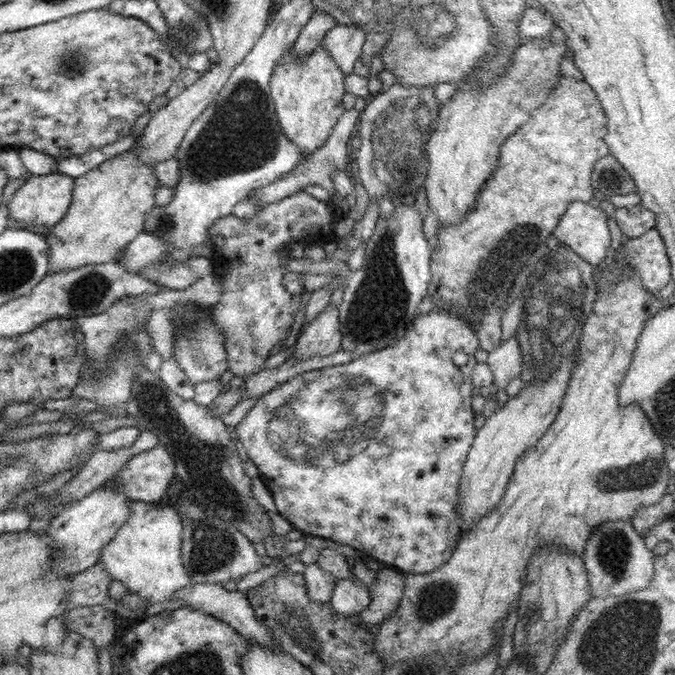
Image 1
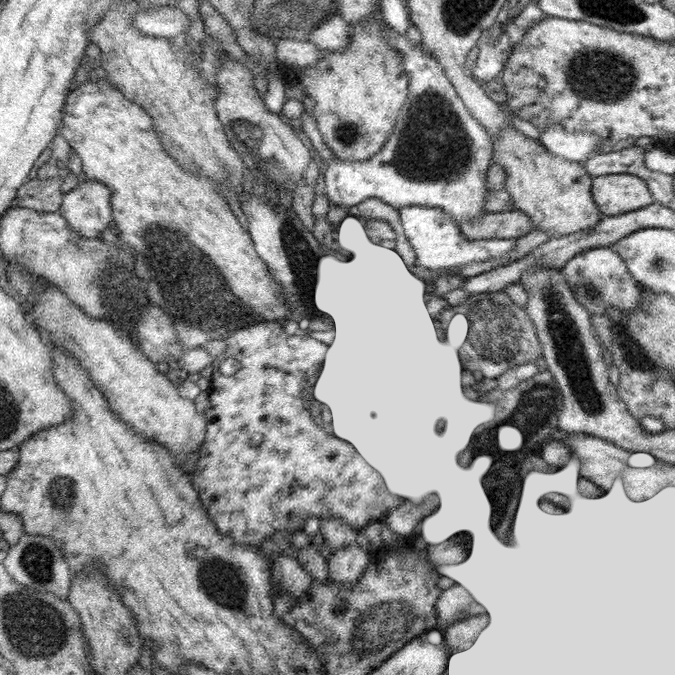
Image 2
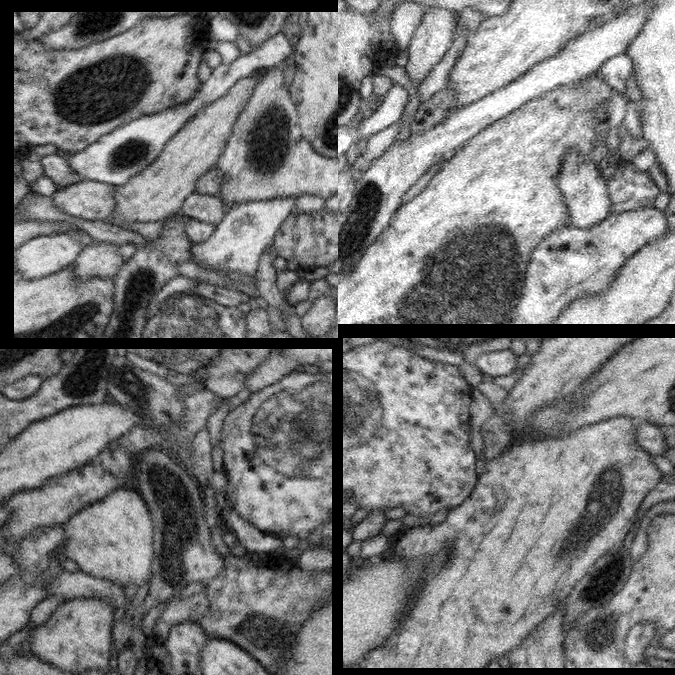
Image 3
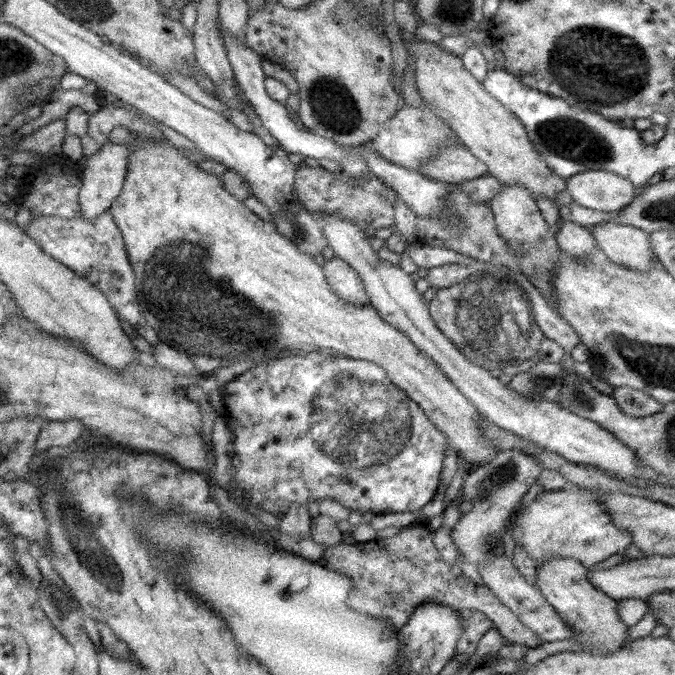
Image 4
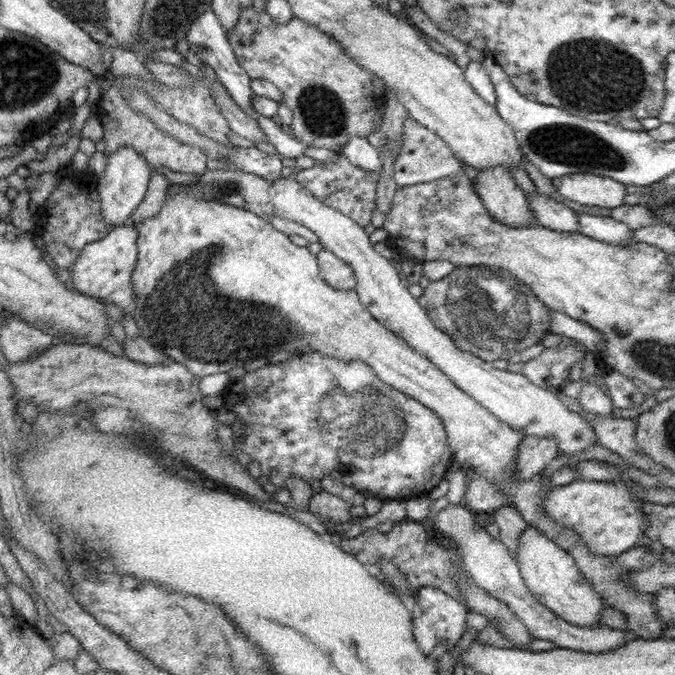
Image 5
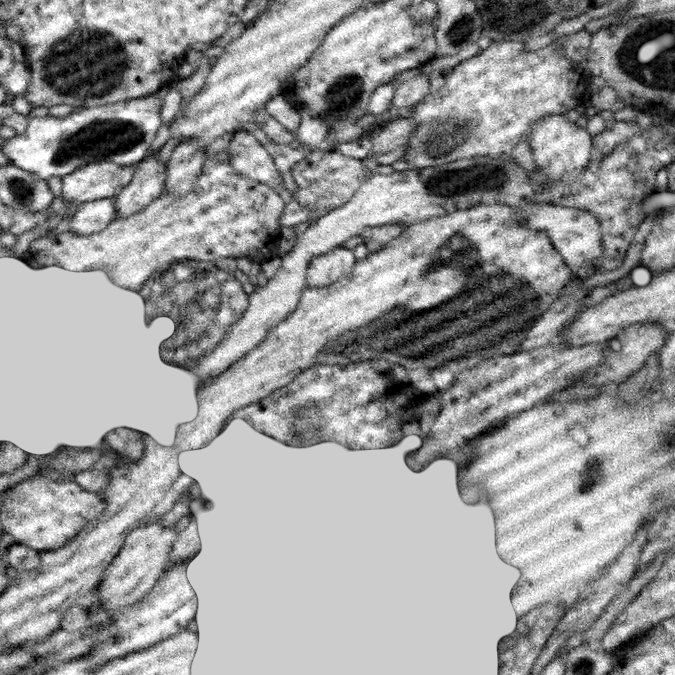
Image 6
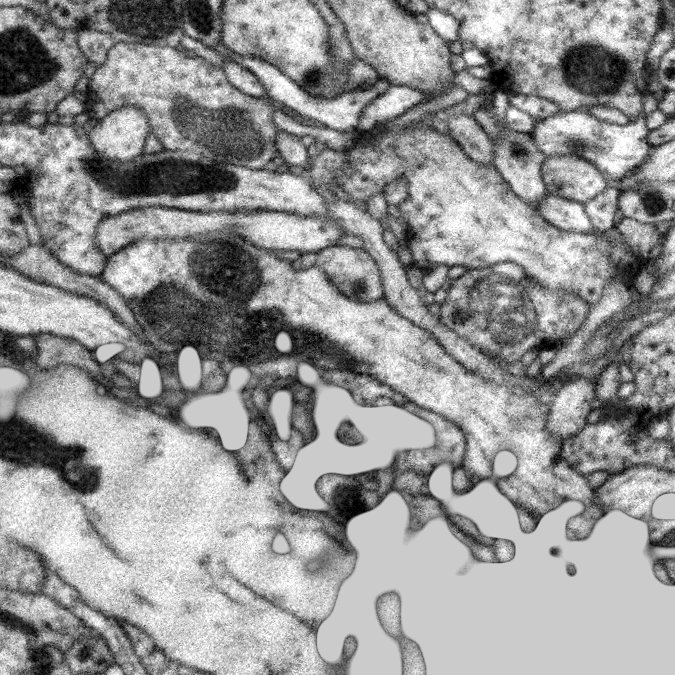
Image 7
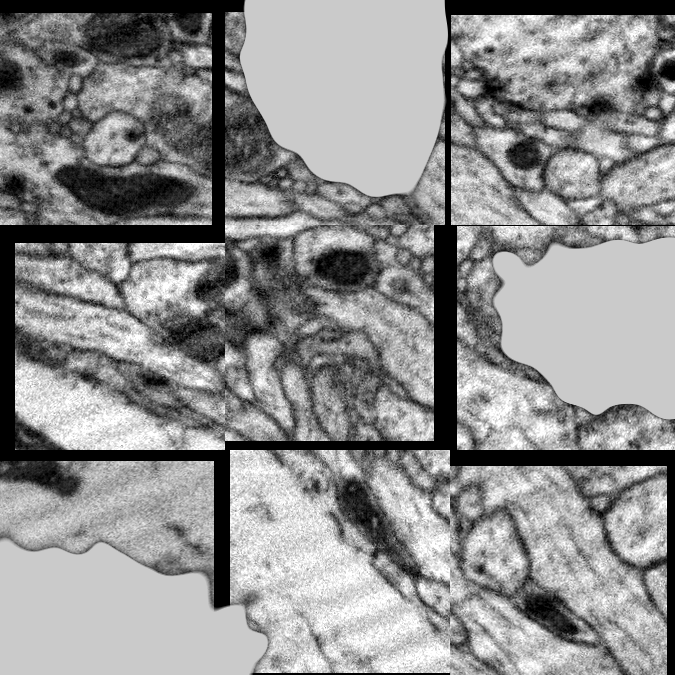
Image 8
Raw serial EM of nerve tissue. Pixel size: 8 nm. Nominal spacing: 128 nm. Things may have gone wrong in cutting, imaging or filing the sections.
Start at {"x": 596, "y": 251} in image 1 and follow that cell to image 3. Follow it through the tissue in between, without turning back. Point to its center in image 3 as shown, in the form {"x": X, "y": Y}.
{"x": 589, "y": 206}

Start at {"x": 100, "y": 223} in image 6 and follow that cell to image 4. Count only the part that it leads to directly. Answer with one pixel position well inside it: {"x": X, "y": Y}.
{"x": 627, "y": 246}

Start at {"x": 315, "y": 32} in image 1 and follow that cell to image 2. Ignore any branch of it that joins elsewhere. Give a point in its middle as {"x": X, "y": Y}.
{"x": 331, "y": 35}

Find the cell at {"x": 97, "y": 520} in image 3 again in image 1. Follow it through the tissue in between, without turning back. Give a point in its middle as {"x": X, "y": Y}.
{"x": 146, "y": 551}

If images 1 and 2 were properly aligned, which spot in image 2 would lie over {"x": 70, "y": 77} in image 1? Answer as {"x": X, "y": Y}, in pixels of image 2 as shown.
{"x": 604, "y": 88}

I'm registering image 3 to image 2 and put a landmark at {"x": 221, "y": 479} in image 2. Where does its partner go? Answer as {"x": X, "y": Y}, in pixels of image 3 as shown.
{"x": 457, "y": 477}

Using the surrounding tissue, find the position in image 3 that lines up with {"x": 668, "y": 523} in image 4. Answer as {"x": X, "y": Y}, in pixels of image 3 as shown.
{"x": 0, "y": 519}

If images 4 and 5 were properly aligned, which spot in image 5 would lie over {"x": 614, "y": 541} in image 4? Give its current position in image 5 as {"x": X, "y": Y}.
{"x": 610, "y": 541}

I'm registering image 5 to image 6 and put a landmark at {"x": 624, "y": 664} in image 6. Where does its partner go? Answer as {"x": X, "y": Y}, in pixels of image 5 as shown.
{"x": 23, "y": 649}

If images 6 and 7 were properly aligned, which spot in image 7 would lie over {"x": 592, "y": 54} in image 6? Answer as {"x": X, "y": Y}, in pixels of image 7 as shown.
{"x": 81, "y": 60}

